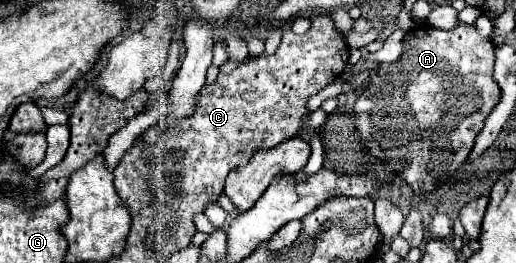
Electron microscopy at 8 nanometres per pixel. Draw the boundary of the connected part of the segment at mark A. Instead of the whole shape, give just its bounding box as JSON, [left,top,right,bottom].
[301,24,499,224]

